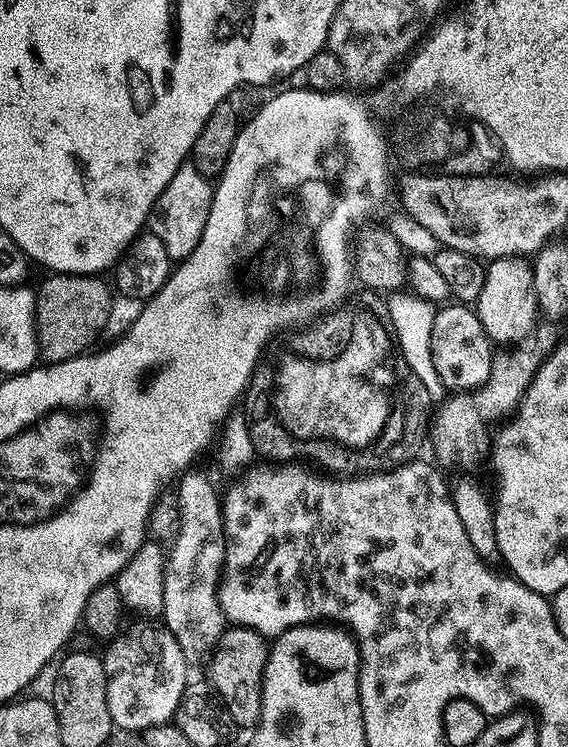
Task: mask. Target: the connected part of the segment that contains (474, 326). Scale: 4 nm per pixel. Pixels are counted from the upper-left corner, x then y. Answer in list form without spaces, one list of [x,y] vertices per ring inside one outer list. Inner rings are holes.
[[[448,302],[436,308],[434,326],[430,329],[430,358],[434,358],[434,370],[438,370],[438,378],[444,383],[449,393],[473,392],[490,378],[490,370],[494,359],[494,345],[486,334],[482,322],[478,318],[475,307],[459,302]]]

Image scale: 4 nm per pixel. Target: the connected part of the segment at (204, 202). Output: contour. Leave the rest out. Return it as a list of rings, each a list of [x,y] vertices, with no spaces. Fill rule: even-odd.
[[[186,162],[170,178],[170,183],[162,194],[158,194],[158,202],[154,202],[152,213],[148,215],[147,227],[162,243],[166,245],[166,254],[170,254],[173,262],[185,260],[198,246],[198,238],[202,238],[202,230],[206,230],[206,218],[210,218],[212,205],[213,181],[201,174],[191,162]]]

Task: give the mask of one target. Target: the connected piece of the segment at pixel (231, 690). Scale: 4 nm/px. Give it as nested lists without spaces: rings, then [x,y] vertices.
[[[230,626],[220,638],[210,658],[212,666],[208,670],[209,674],[207,673],[210,683],[224,699],[224,704],[232,715],[232,723],[237,729],[252,730],[260,722],[264,667],[267,666],[269,649],[269,641],[261,632],[256,632],[253,628]]]

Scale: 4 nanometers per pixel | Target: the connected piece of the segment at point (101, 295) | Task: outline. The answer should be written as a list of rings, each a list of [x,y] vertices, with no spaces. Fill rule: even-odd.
[[[52,274],[36,292],[36,341],[48,364],[87,353],[112,316],[113,289],[96,274]]]

